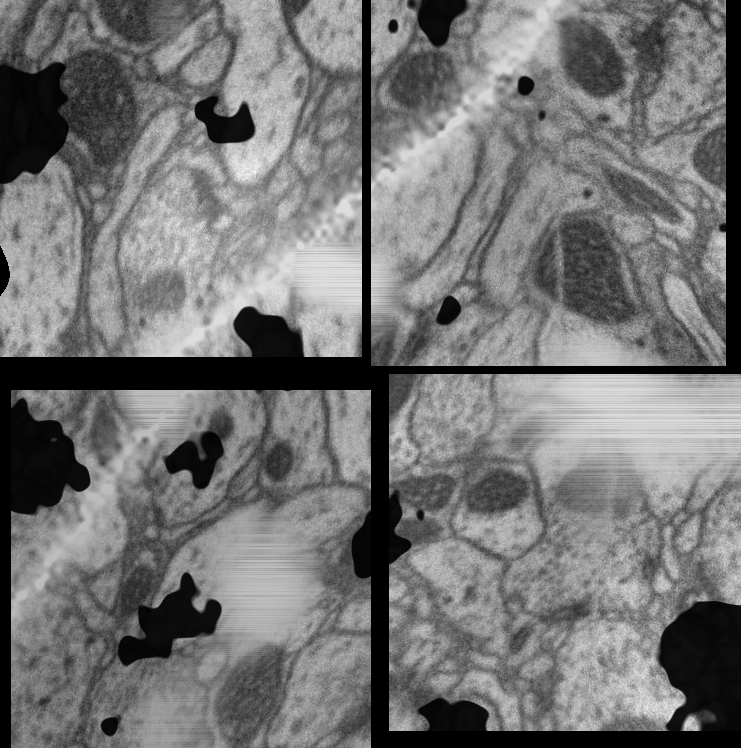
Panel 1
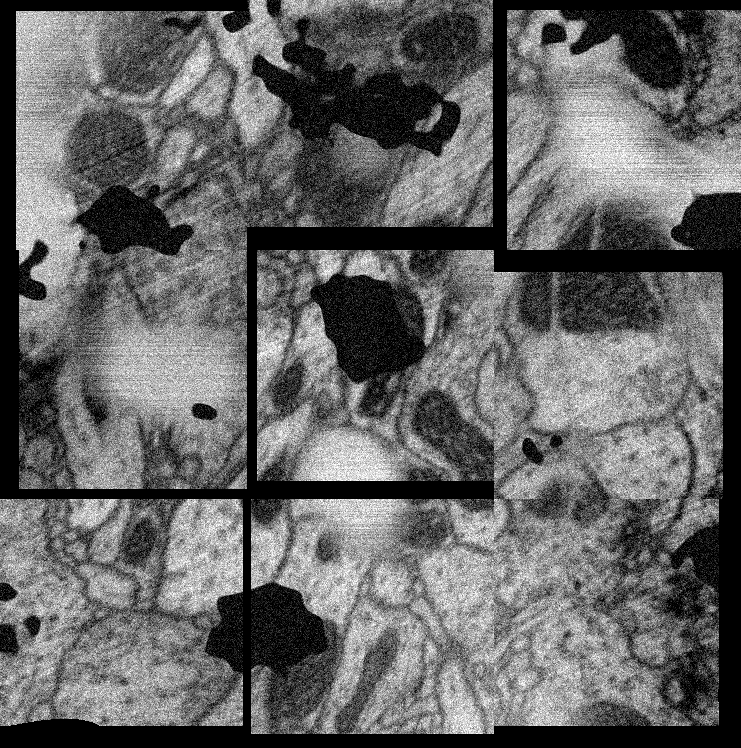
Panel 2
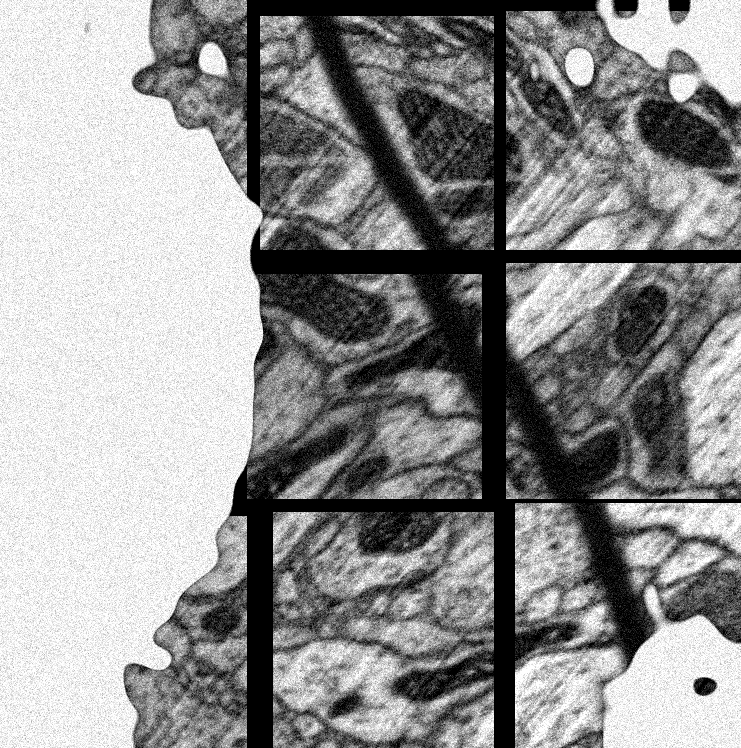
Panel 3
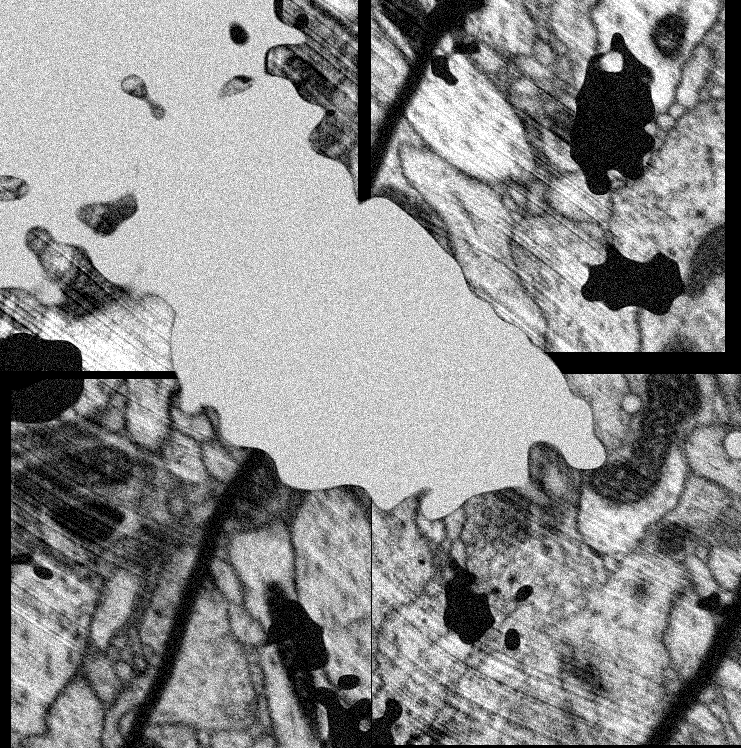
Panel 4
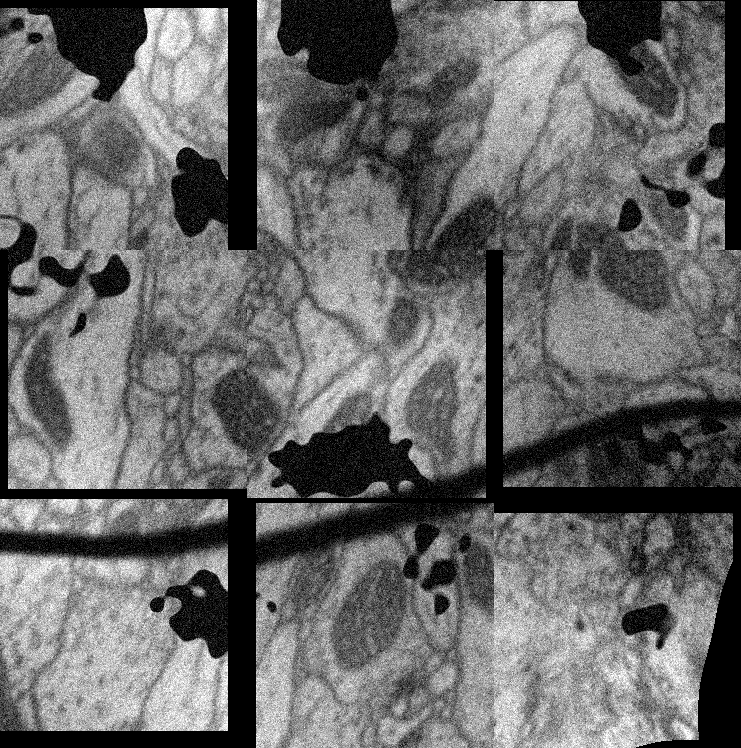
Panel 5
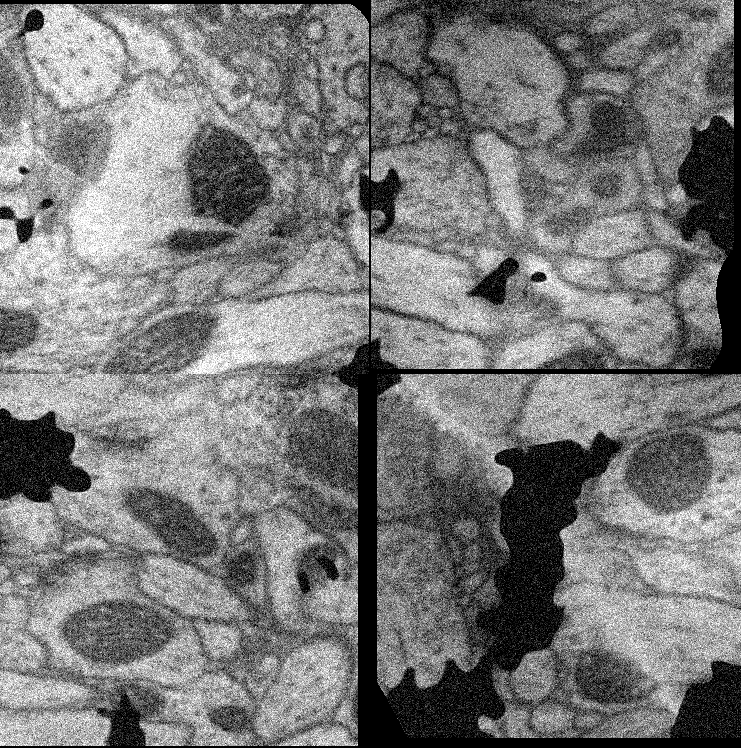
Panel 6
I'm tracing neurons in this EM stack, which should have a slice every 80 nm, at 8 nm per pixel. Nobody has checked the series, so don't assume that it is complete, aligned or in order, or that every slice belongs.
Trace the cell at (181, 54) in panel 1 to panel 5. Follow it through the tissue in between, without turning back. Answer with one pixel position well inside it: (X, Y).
(175, 33)

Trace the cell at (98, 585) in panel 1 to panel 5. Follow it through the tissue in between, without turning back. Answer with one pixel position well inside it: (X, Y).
(144, 407)

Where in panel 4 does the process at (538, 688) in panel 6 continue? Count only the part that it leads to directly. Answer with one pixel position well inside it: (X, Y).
(701, 65)

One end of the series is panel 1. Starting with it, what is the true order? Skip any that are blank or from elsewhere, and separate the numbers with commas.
1, 2, 3, 4, 5, 6

